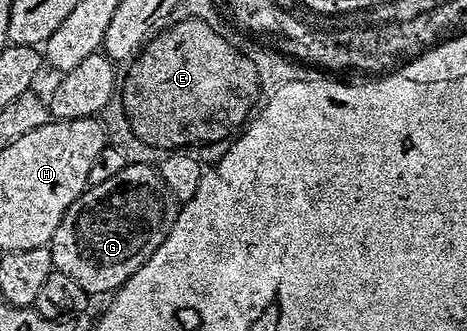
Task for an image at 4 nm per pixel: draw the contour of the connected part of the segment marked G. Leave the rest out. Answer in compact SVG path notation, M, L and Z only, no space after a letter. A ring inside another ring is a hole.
M128 162L127 167L117 173L117 177L109 177L109 181L104 181L101 185L88 186L87 190L77 197L77 201L69 205L49 244L52 268L73 277L73 281L77 281L77 285L81 285L81 289L85 289L88 296L106 296L118 291L126 279L133 277L133 273L137 273L137 269L141 269L141 265L149 261L157 245L165 241L171 228L176 203L175 196L152 164L150 167L147 163Z

